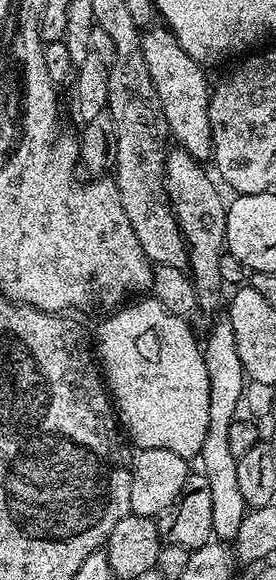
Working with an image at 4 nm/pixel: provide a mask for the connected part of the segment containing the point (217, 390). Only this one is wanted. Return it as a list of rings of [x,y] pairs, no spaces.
[[[220,319],[219,322],[216,320],[212,324],[203,350],[210,383],[209,430],[206,432],[204,443],[202,443],[199,463],[203,465],[201,472],[204,477],[209,479],[209,489],[212,492],[214,538],[220,542],[229,543],[235,539],[247,514],[247,506],[238,487],[238,458],[229,448],[228,435],[229,427],[238,416],[237,409],[240,409],[242,404],[247,376],[240,356],[237,354],[236,336],[233,335],[230,321]]]

